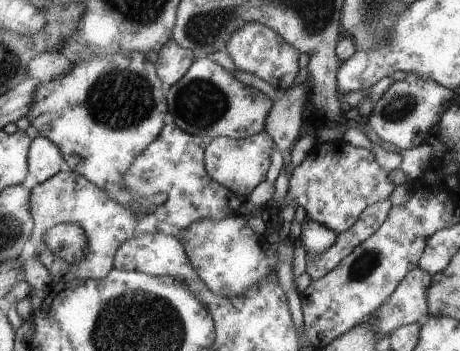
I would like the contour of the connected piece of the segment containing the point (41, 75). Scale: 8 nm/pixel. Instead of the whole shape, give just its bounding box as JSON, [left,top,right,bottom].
[29,51,73,82]

